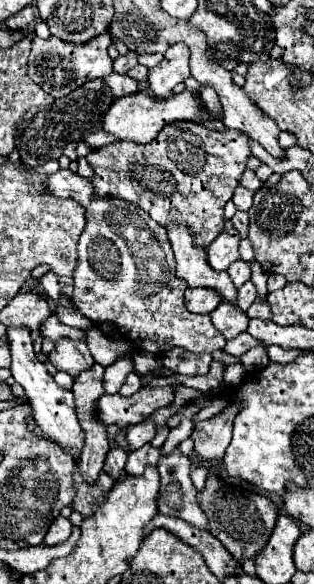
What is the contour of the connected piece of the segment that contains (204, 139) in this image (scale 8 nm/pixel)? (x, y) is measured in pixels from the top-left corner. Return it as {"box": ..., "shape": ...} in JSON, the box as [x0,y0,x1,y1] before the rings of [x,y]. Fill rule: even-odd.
{"box":[85,122,249,248],"shape":[[[173,122],[145,146],[111,142],[91,150],[85,158],[95,172],[91,178],[95,194],[135,204],[165,228],[187,226],[193,244],[205,248],[223,230],[223,208],[231,200],[249,156],[249,138],[241,132],[215,132],[199,122]]]}

